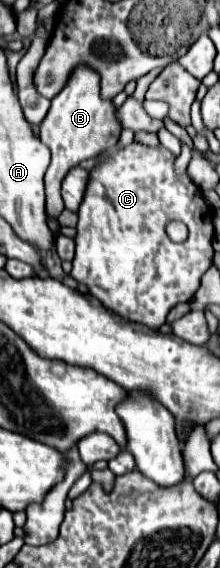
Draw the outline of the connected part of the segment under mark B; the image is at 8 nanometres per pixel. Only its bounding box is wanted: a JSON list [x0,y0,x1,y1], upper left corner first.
[38,64,122,216]

